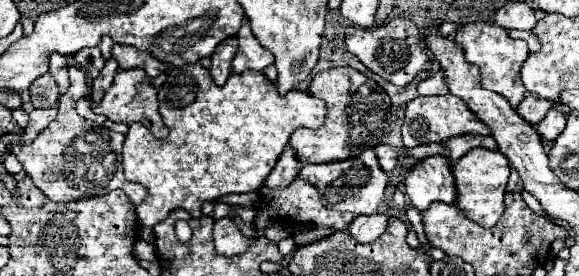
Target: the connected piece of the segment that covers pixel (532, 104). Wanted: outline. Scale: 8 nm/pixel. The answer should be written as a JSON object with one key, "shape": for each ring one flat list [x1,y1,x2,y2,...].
{"shape":[[526,93,524,101,518,105,516,111,526,123,536,125,538,121,542,121,546,117,550,107,552,107,552,101,542,101,540,97,534,97,532,93]]}

